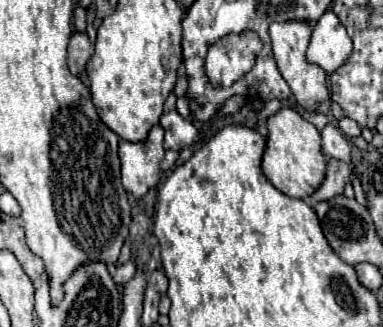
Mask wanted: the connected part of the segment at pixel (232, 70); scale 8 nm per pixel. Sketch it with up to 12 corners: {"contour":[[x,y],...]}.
{"contour":[[227,35],[207,53],[213,87],[231,87],[255,63],[261,39]]}

